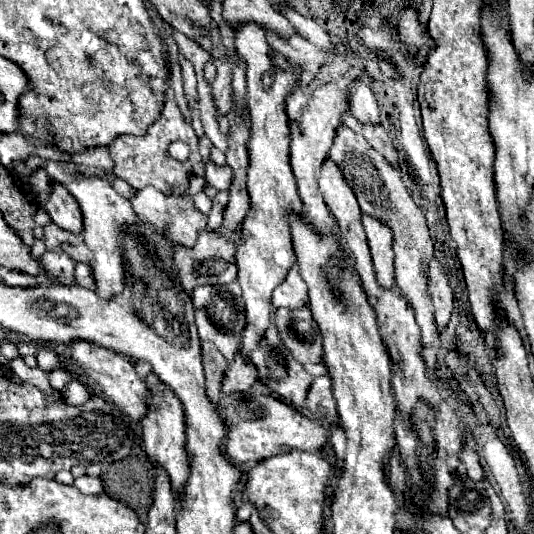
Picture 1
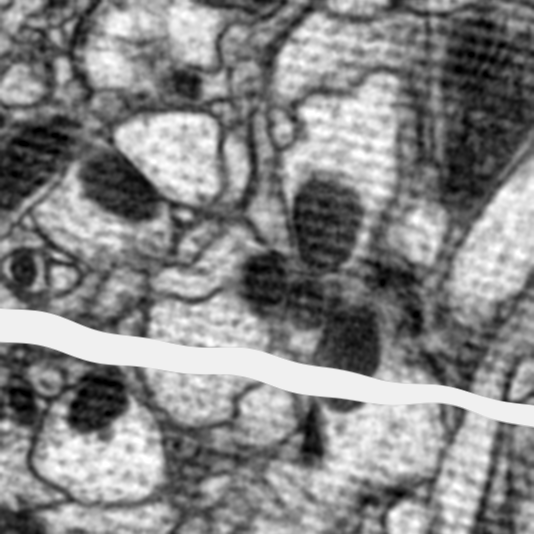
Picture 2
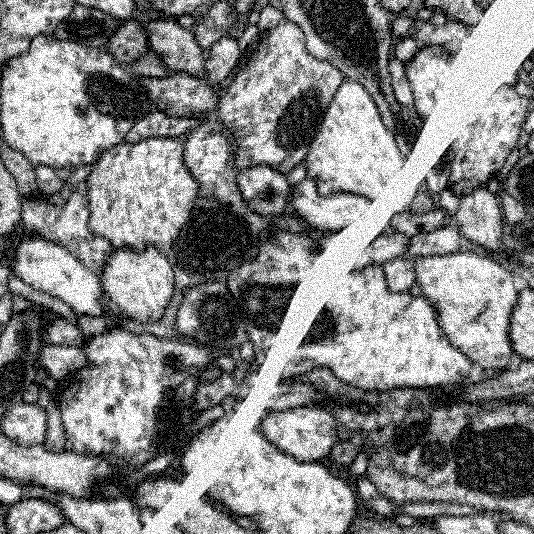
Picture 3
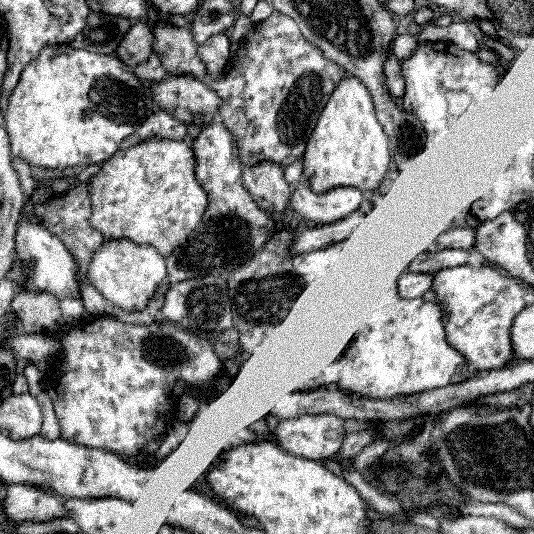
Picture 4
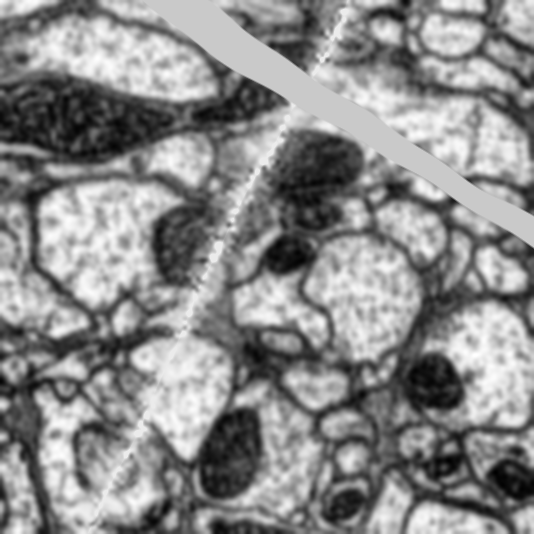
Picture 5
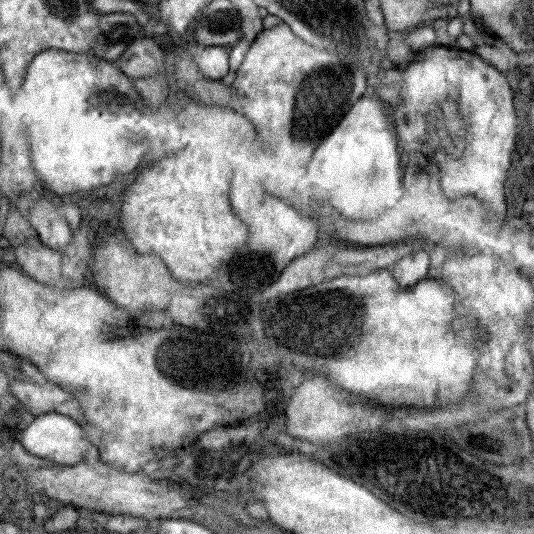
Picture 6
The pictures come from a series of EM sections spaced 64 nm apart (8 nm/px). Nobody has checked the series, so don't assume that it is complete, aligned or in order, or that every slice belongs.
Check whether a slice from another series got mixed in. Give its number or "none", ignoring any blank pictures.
1

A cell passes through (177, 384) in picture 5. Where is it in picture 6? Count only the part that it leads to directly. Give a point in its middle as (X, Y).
(358, 170)

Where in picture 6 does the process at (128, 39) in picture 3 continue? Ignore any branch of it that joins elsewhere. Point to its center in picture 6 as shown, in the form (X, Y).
(144, 59)

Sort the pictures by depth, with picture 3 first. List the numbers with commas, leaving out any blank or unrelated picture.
3, 4, 2, 6, 5

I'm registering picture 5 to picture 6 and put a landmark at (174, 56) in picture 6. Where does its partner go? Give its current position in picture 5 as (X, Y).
(391, 455)

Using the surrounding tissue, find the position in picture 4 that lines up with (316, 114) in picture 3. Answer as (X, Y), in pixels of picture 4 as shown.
(313, 110)

